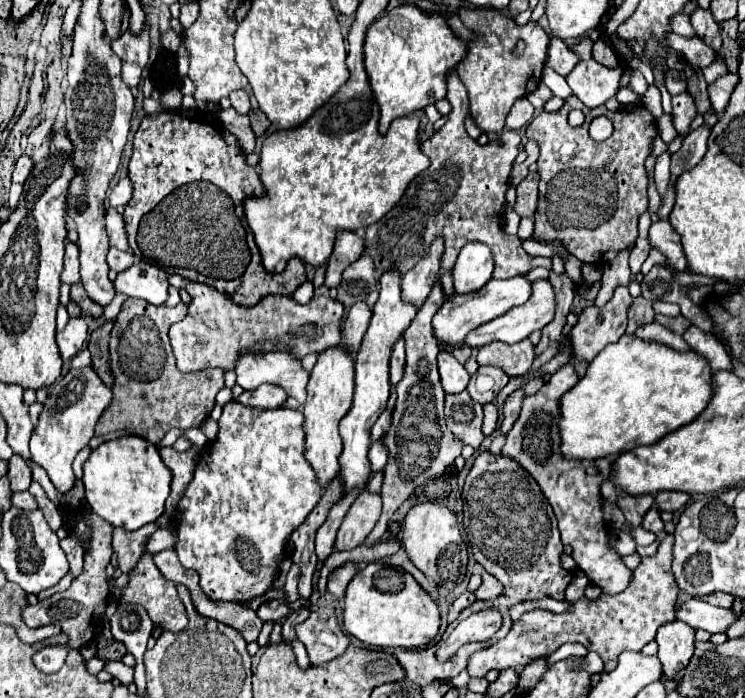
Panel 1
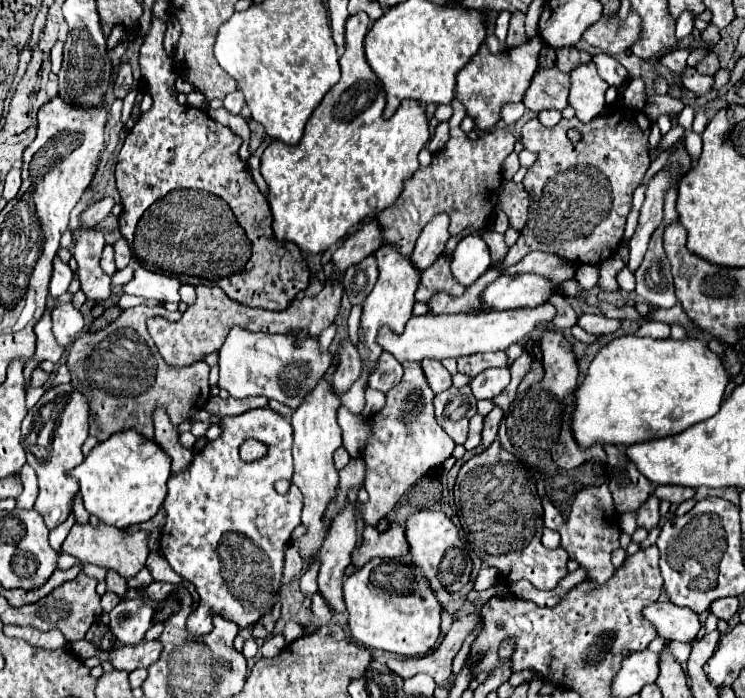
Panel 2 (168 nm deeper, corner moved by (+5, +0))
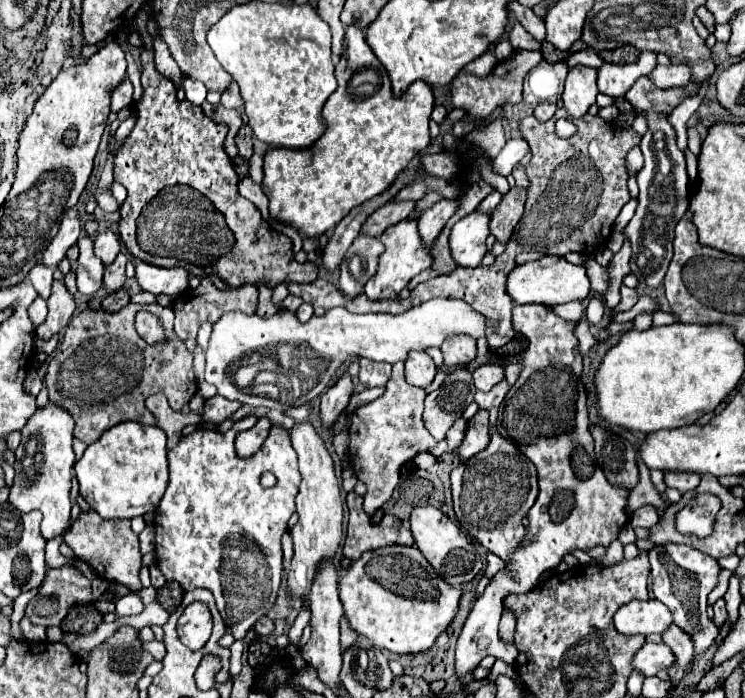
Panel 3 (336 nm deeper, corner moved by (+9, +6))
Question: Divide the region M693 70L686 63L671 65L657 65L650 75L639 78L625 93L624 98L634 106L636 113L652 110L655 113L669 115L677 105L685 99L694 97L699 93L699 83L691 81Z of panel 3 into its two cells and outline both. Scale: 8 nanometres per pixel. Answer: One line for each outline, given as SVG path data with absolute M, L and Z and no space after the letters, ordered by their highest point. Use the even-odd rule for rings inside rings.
M676 63L667 66L659 64L647 76L655 87L667 90L688 85L691 82L691 78L693 78L693 70L686 63Z
M644 76L635 81L624 98L634 106L636 113L652 110L668 116L685 99L697 95L699 86L698 82L691 81L683 87L659 89L653 85L648 76Z

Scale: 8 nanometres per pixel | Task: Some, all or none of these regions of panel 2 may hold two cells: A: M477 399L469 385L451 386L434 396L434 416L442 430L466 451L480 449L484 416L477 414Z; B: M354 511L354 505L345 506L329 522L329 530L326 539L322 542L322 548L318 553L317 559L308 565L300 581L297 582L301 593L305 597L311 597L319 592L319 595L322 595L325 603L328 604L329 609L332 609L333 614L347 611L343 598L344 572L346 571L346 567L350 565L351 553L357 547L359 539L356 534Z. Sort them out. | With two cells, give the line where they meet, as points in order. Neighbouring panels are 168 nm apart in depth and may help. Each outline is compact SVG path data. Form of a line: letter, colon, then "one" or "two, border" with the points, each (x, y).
A: two, border (476, 414), (468, 422), (467, 435), (462, 443)
B: two, border (318, 557), (320, 564), (316, 575), (318, 591)

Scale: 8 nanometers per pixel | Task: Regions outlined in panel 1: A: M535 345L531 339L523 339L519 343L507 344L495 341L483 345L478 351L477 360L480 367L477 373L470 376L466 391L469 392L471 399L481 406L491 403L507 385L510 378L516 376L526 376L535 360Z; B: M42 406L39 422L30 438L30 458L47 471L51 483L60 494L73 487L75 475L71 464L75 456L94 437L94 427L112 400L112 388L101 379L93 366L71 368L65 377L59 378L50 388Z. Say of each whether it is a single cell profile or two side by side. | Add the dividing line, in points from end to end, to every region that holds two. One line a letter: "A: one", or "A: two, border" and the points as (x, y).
A: two, border (480, 366), (496, 366), (501, 368), (510, 377)
B: one

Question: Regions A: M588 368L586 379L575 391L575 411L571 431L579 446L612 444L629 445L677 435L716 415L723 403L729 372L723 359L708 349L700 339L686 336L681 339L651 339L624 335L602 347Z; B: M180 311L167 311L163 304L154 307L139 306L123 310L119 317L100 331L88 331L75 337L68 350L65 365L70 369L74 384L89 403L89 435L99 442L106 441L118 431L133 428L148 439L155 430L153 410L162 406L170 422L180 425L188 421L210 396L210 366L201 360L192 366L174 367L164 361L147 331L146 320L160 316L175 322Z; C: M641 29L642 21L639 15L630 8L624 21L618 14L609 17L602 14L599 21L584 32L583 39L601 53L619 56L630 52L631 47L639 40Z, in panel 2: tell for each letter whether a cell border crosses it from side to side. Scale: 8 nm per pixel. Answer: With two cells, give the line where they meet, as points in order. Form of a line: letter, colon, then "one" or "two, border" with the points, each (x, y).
A: one
B: one
C: one

